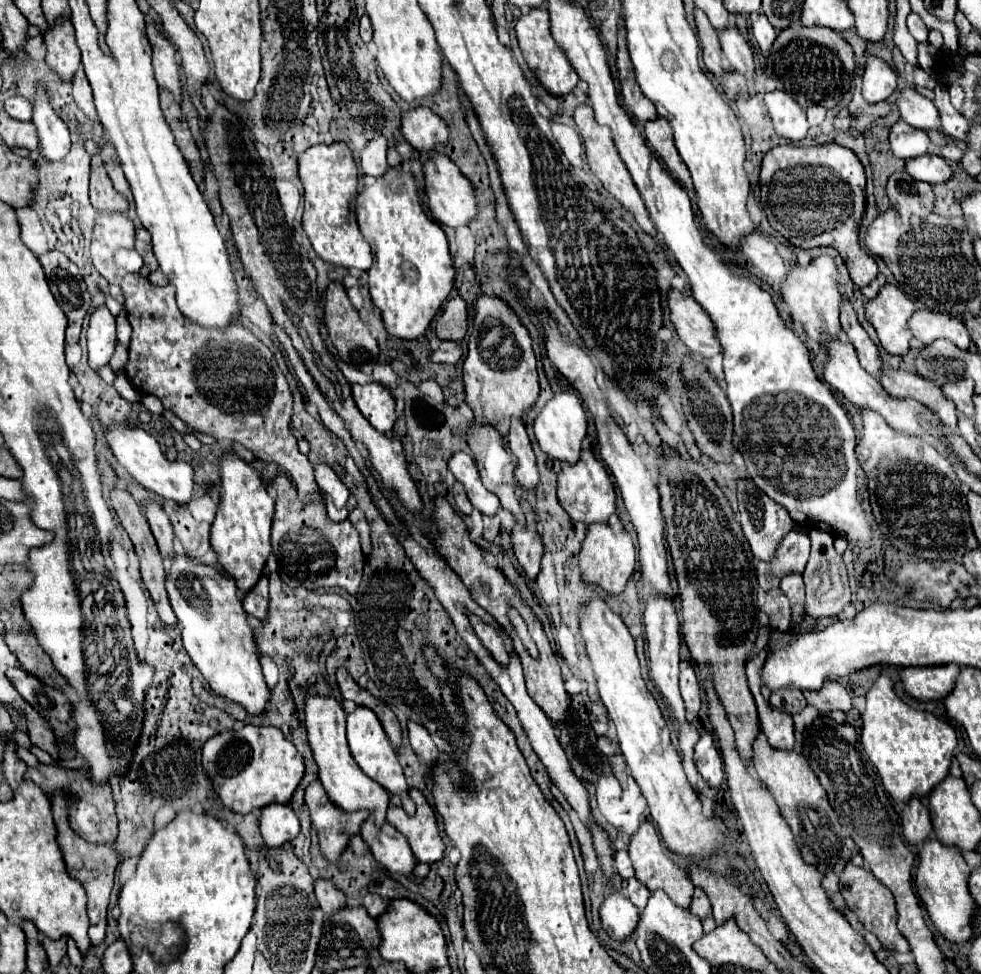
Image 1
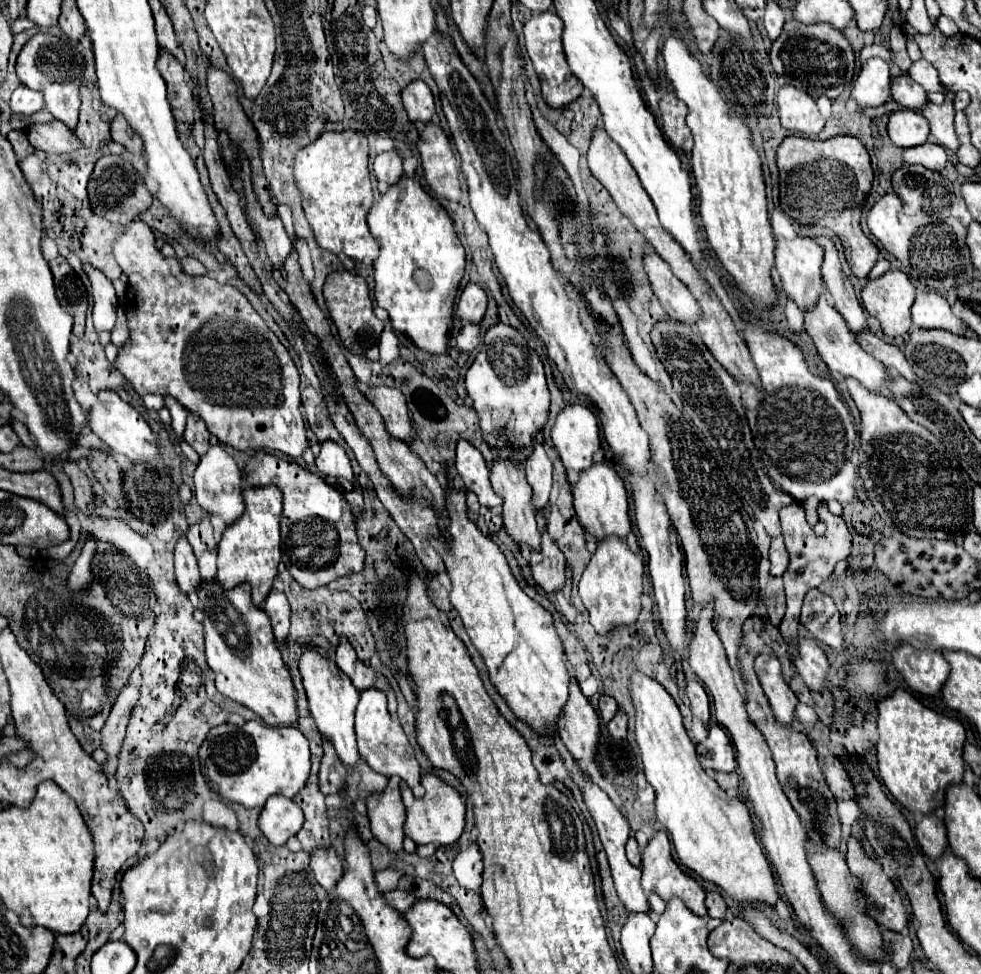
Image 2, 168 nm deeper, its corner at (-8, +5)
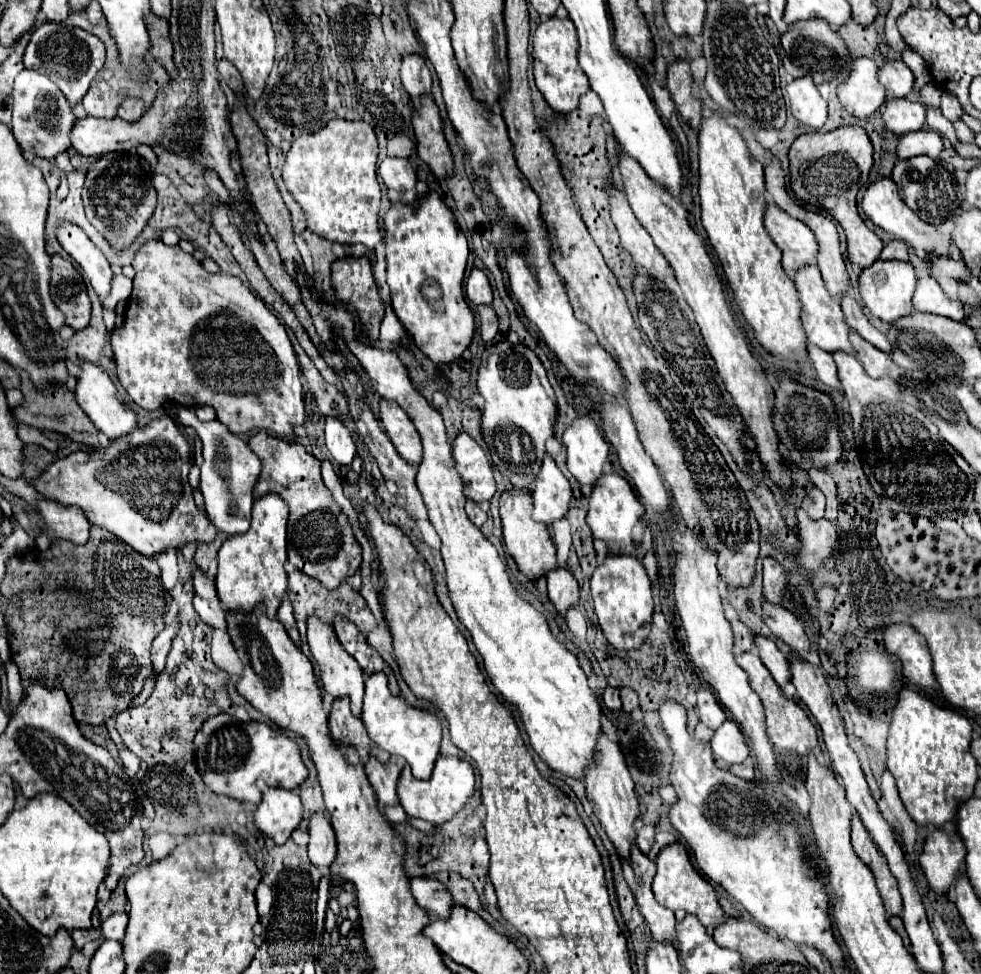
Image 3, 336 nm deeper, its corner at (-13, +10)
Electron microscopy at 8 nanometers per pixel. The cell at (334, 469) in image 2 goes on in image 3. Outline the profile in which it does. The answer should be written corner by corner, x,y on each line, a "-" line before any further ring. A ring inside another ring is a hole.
326,418
326,446
338,464
352,464
356,456
356,446
350,432
338,418

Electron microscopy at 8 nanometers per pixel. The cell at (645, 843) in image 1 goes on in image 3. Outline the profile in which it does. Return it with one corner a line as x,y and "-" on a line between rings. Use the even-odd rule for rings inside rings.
674,842
666,848
660,850
658,858
656,858
656,876
654,876
654,882
652,882
652,892
656,896
656,900
670,908
670,910
686,910
688,914
696,914
698,920
704,924
704,926
720,926
726,916
722,912
722,908
718,906
718,900
716,900
716,894
714,894
714,888
710,886
710,882
706,882
696,870
694,866
690,864
690,858
688,858
688,852
682,844

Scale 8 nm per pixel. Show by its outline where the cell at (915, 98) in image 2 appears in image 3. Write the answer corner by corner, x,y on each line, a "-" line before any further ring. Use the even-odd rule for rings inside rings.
894,60
880,66
878,78
886,86
888,94
894,98
910,96
910,92
914,90
914,80
916,80
904,62
894,62

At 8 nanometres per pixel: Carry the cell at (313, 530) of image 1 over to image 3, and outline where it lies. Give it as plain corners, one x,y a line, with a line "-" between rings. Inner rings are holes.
258,432
250,438
250,450
260,458
262,472
258,476
258,482
254,486
254,498
260,498
260,494
276,492
280,494
288,506
290,506
290,536
288,536
288,562
292,562
298,570
302,570
306,576
318,580
326,588
338,588
350,574
354,574
362,564
362,546
358,544
352,526
348,522
348,516
342,512
342,508
332,498
332,492
326,488
320,476
320,460
306,452
304,446
280,438
272,438
266,432

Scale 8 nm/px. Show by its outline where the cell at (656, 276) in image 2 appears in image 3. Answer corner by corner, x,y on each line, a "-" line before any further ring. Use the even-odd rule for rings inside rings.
612,186
612,198
610,198
610,214
618,228
622,246
632,254
634,262
644,266
652,278
658,278
664,282
668,276
674,276
670,270
670,264
666,258
656,250
650,234
642,230
642,224
636,220
626,196
622,190

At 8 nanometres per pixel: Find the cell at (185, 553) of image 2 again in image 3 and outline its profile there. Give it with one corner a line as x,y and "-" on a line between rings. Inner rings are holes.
194,566
194,608
200,614
200,618
216,628
226,628
224,620
224,608
222,602
218,600
214,580
208,578
206,572
202,572
198,566

